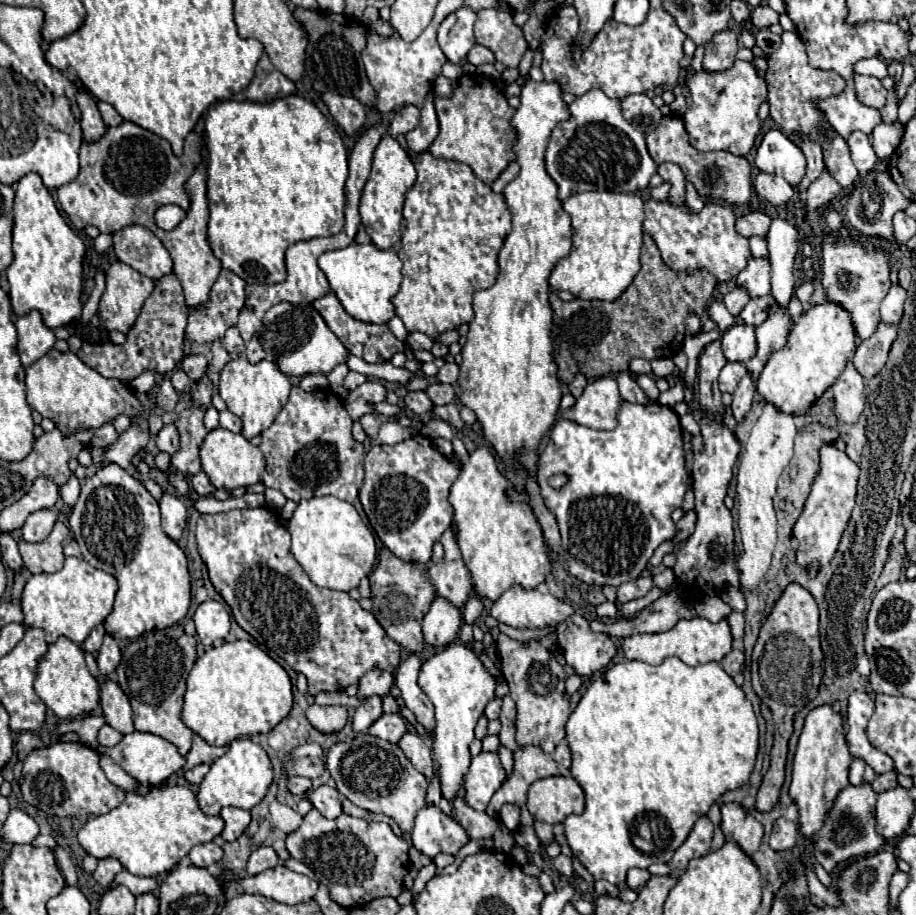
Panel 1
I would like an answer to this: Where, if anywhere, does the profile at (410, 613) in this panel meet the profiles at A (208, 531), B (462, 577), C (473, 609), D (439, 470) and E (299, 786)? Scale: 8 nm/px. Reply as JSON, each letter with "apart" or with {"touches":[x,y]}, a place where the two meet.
{"A":{"touches":[386,632]},"B":{"touches":[430,582]},"C":"apart","D":{"touches":[404,560]},"E":"apart"}

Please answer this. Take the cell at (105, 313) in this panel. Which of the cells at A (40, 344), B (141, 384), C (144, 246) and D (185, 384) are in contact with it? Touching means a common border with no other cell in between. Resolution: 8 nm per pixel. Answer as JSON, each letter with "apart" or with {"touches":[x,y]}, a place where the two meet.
{"A":"apart","B":"apart","C":{"touches":[135,269]},"D":"apart"}

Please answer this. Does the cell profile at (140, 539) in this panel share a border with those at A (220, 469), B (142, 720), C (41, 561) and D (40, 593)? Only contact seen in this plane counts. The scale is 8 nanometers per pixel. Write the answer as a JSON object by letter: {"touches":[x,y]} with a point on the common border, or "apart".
{"A":"apart","B":{"touches":[143,633]},"C":{"touches":[71,530]},"D":{"touches":[111,576]}}

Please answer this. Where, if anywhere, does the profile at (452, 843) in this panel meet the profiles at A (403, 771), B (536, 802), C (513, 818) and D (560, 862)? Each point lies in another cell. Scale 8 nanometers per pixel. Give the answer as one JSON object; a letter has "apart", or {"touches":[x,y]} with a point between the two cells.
{"A":{"touches":[414,819]},"B":"apart","C":"apart","D":"apart"}

